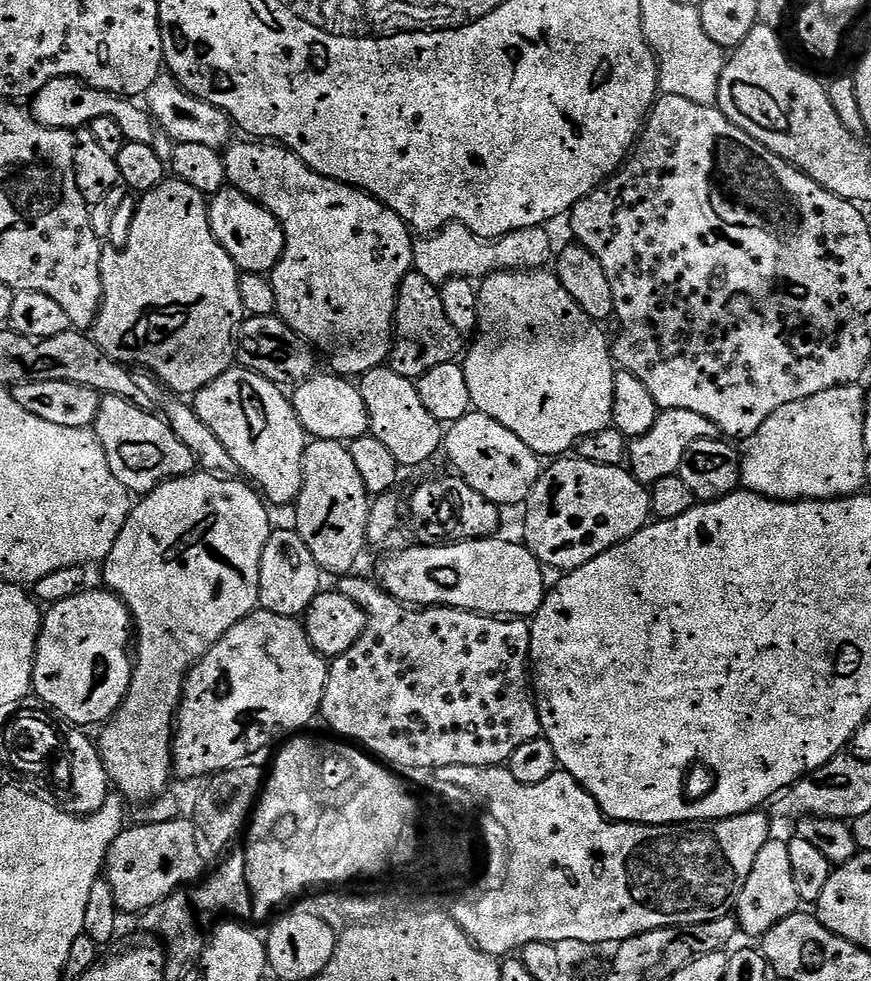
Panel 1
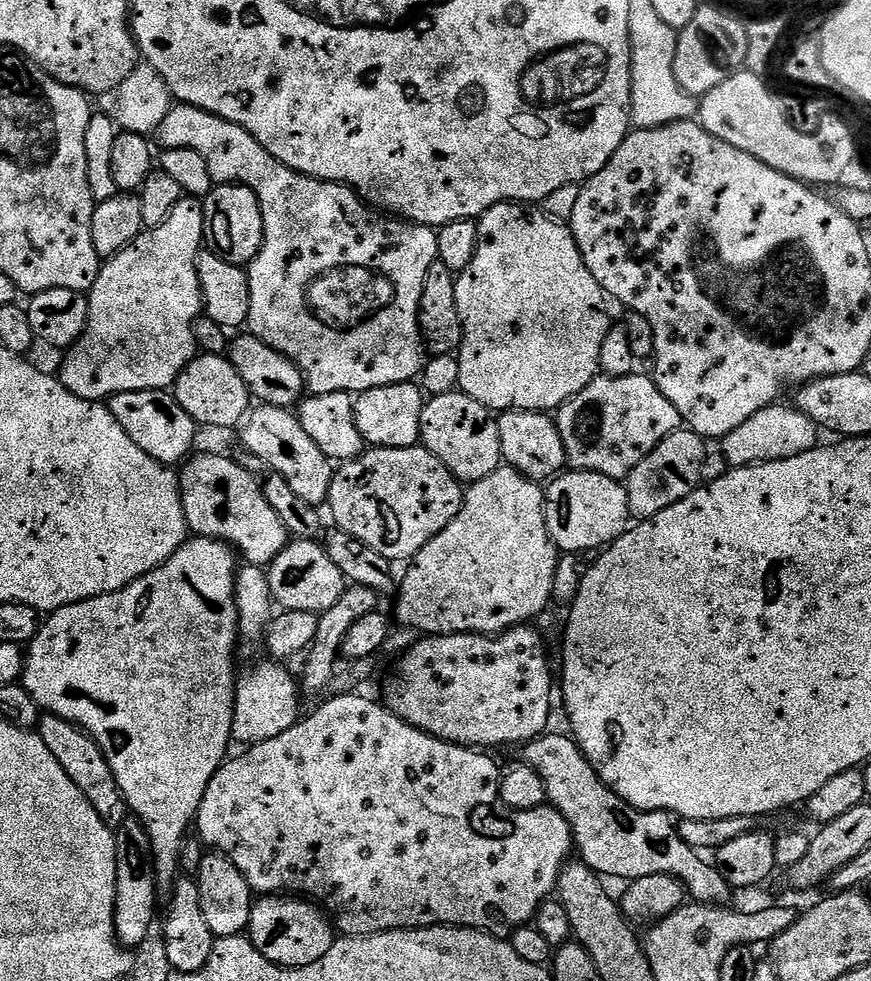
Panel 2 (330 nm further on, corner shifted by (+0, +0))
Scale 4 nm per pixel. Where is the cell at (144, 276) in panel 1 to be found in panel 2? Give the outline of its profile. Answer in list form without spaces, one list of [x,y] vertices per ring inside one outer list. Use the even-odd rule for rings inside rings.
[[[185,196],[170,210],[162,226],[141,232],[134,243],[111,260],[103,261],[94,286],[86,294],[88,321],[84,332],[63,353],[64,361],[58,371],[58,378],[70,394],[78,394],[83,400],[104,402],[123,392],[159,392],[175,385],[182,370],[198,355],[192,325],[200,319],[204,306],[196,265],[204,243],[204,205],[195,196]]]

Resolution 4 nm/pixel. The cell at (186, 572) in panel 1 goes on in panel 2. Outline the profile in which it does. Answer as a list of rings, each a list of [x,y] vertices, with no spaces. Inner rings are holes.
[[[196,536],[185,540],[184,545],[177,550],[173,556],[169,558],[162,566],[158,566],[150,574],[146,574],[142,578],[138,578],[134,582],[130,582],[130,586],[126,586],[117,592],[110,594],[102,594],[95,596],[89,600],[83,600],[77,604],[70,606],[62,606],[58,611],[51,613],[41,623],[40,628],[36,631],[36,637],[27,645],[26,655],[24,657],[24,671],[22,673],[22,683],[24,688],[30,694],[30,698],[34,698],[37,709],[43,710],[45,713],[57,716],[58,718],[66,718],[66,722],[77,724],[79,728],[83,728],[88,733],[90,738],[94,738],[94,742],[98,742],[98,746],[102,750],[102,754],[106,754],[106,762],[110,762],[110,770],[114,770],[114,778],[118,782],[118,790],[122,790],[122,794],[128,803],[129,813],[135,819],[141,820],[144,824],[146,834],[152,843],[152,854],[156,857],[156,878],[161,885],[168,886],[177,879],[178,869],[180,867],[180,852],[183,849],[184,841],[189,835],[190,829],[193,827],[196,815],[200,809],[202,798],[206,794],[206,786],[210,786],[210,778],[214,778],[214,774],[220,769],[221,764],[224,763],[226,757],[229,755],[228,744],[233,743],[232,739],[232,719],[234,718],[234,706],[236,705],[236,685],[238,683],[238,671],[236,672],[236,636],[238,640],[238,633],[241,631],[240,627],[240,612],[236,608],[236,574],[238,571],[238,556],[229,545],[222,540],[212,540],[208,536]]]

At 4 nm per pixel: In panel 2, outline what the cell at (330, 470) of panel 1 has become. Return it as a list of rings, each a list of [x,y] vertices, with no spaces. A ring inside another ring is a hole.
[[[260,404],[249,411],[239,432],[240,440],[244,443],[241,444],[243,451],[262,458],[271,471],[282,474],[298,498],[317,506],[327,501],[332,485],[333,461],[322,454],[322,450],[318,450],[318,446],[310,439],[310,434],[302,430],[299,415],[295,411]]]

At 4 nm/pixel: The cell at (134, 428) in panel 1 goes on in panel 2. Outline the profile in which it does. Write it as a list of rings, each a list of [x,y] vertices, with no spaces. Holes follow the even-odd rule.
[[[216,452],[193,455],[179,469],[178,479],[188,526],[196,536],[224,541],[252,566],[272,564],[290,543],[290,534],[282,518],[278,518],[278,510],[270,506],[263,483],[231,455],[219,456]]]

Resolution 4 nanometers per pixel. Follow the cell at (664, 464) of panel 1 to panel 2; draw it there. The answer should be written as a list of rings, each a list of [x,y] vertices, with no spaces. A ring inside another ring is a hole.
[[[597,375],[555,413],[562,446],[573,469],[601,472],[615,480],[627,481],[634,466],[681,427],[680,415],[678,410],[674,410],[670,398],[658,390],[651,375],[640,375]]]

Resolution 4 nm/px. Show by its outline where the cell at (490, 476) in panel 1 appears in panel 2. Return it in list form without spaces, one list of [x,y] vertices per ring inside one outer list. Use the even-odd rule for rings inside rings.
[[[459,390],[433,396],[425,403],[420,439],[423,447],[435,454],[461,482],[486,478],[486,474],[502,464],[496,416]]]

